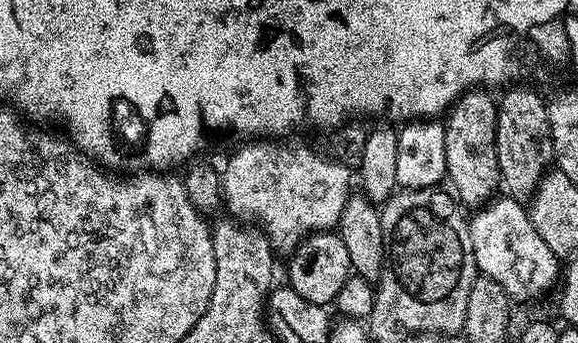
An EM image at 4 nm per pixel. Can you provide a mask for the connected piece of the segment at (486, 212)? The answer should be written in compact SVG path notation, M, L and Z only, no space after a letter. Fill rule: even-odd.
M498 196L469 215L472 252L481 277L496 280L511 300L538 298L555 289L560 278L560 259L540 240L530 223L527 207L509 196Z

